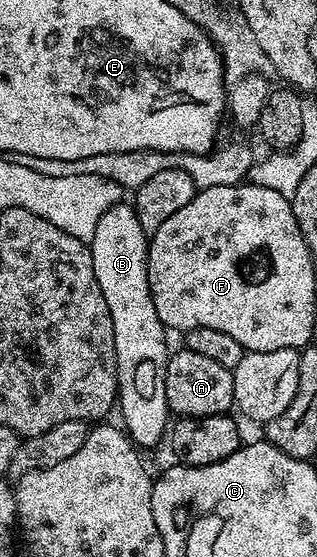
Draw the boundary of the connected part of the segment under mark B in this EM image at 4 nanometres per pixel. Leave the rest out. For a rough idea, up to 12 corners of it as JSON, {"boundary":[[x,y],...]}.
{"boundary":[[134,205],[90,240],[113,316],[117,414],[136,447],[169,430],[168,331]]}

